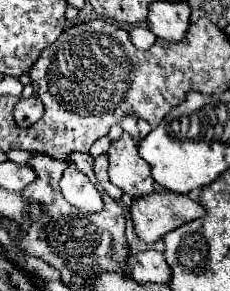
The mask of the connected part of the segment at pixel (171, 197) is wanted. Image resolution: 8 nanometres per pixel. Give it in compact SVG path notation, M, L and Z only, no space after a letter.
M171 191L139 197L131 205L135 231L145 243L155 243L163 239L163 235L171 229L177 229L201 215L205 215L201 203Z

